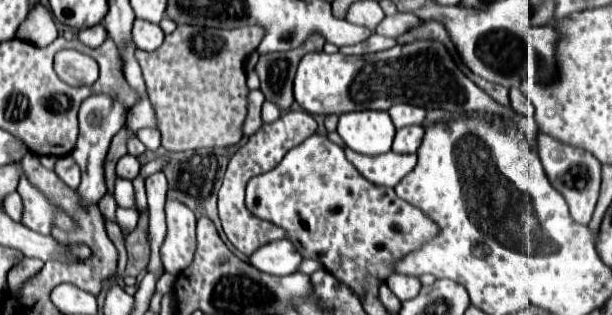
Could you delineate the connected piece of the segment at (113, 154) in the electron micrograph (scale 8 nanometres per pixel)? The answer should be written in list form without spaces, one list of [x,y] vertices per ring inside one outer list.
[[[123,127],[111,141],[111,147],[107,151],[107,157],[105,157],[105,183],[107,183],[107,193],[113,193],[113,187],[115,187],[115,163],[127,153],[127,137],[131,135],[131,131],[127,127]]]

